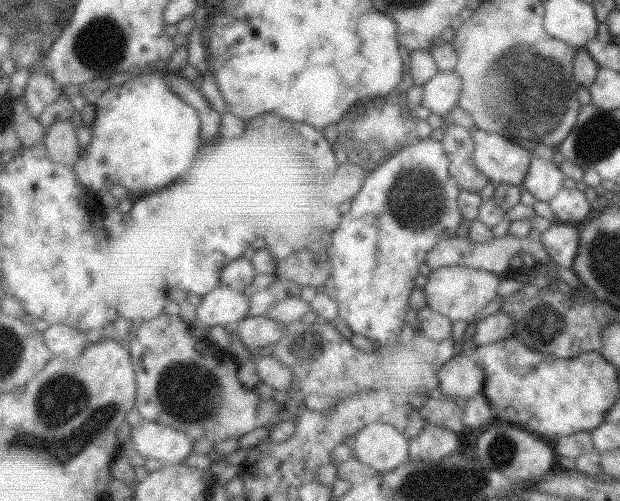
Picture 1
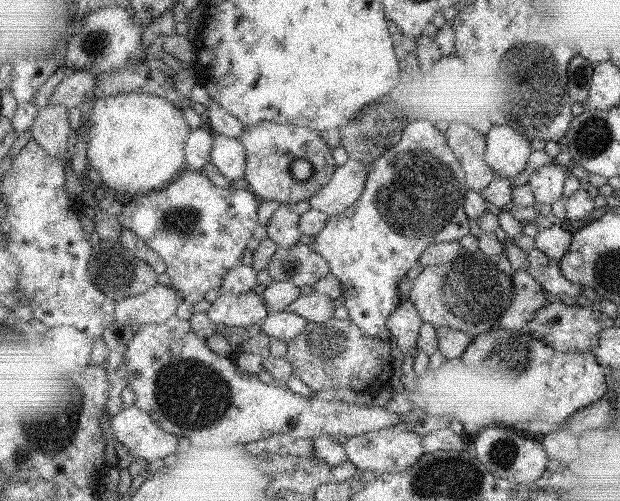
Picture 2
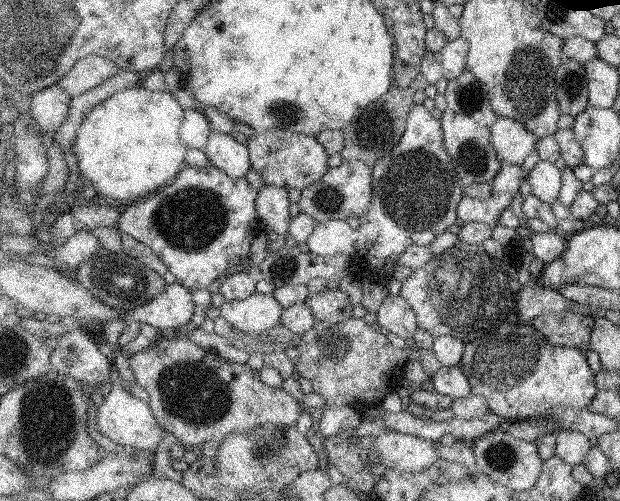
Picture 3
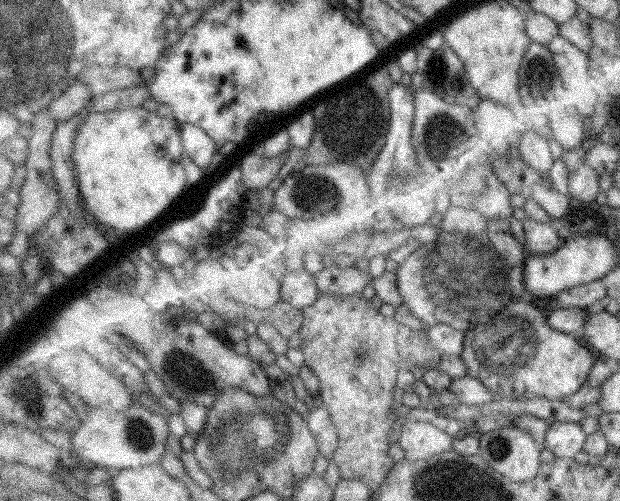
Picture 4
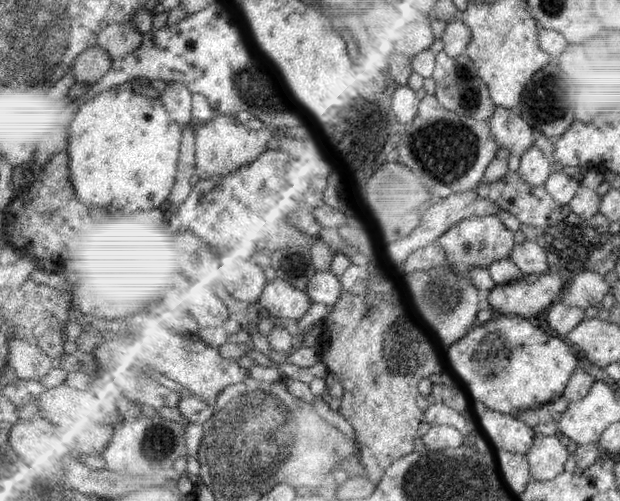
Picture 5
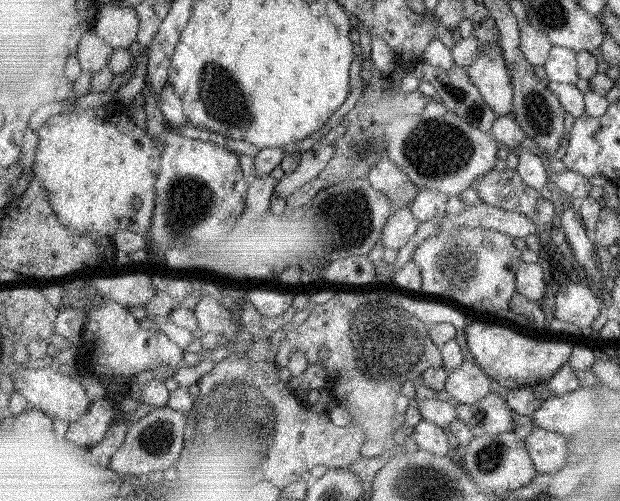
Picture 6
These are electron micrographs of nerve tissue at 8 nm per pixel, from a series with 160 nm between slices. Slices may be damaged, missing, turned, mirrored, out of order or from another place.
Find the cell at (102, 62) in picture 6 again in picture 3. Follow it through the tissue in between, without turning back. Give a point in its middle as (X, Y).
(50, 107)

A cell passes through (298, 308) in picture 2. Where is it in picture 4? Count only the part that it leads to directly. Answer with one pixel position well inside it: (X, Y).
(337, 281)

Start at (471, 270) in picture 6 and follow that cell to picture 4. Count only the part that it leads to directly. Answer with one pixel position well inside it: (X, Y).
(485, 192)

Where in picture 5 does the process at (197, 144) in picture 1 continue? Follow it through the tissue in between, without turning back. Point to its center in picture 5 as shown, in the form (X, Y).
(126, 149)

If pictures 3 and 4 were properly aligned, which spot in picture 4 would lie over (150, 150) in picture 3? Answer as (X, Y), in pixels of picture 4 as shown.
(153, 172)

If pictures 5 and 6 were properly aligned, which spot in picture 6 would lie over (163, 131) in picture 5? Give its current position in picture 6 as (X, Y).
(151, 151)

